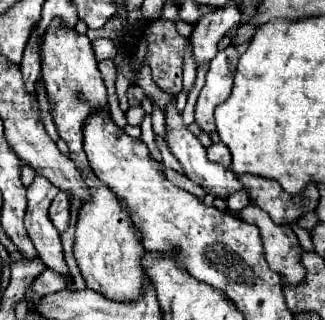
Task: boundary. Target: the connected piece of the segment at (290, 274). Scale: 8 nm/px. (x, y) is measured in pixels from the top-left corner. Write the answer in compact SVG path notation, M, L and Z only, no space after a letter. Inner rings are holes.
M246 205L238 217L246 223L254 223L260 229L266 261L272 271L280 273L288 285L304 283L302 247L290 225L276 225L266 211L256 205Z

